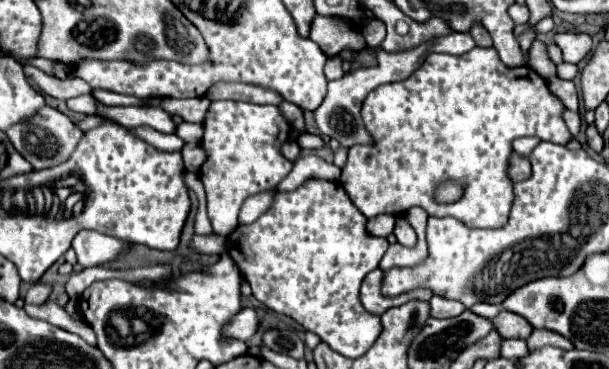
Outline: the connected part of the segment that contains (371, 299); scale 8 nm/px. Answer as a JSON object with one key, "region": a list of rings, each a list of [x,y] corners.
{"region":[[[376,268],[374,272],[370,272],[364,278],[362,290],[360,290],[360,298],[362,298],[364,308],[368,312],[376,314],[376,316],[384,314],[388,308],[402,306],[408,300],[419,299],[429,301],[433,296],[432,291],[426,288],[410,290],[410,292],[404,292],[400,296],[384,296],[382,294],[382,282],[384,282],[384,272],[380,268]]]}

